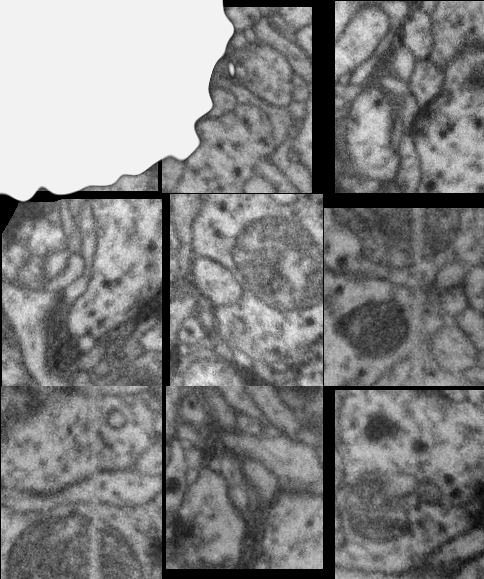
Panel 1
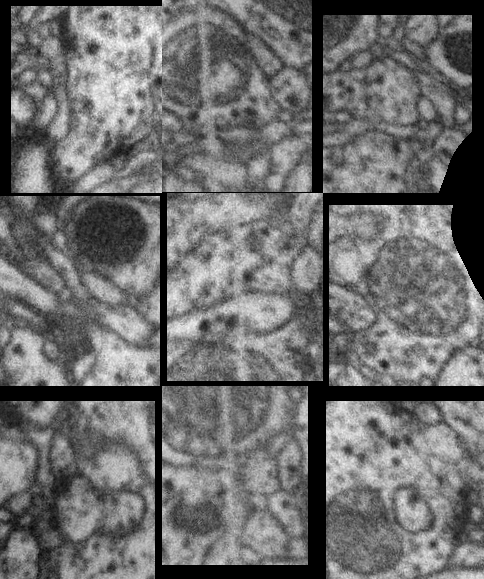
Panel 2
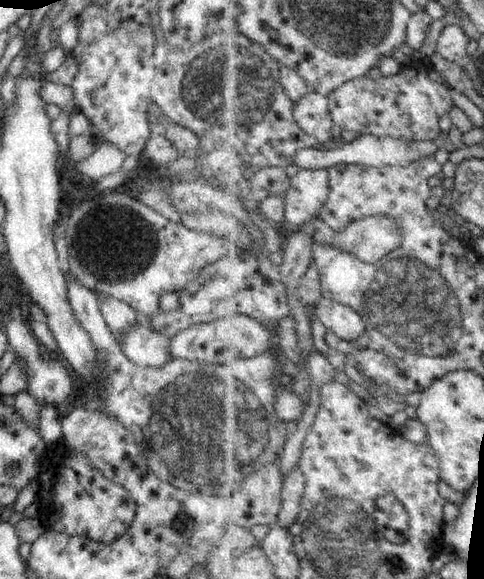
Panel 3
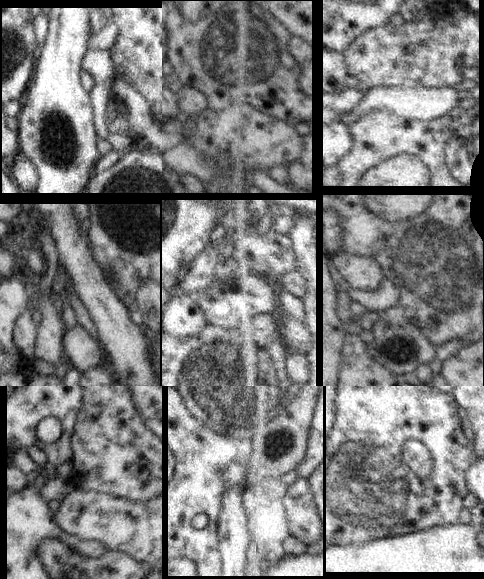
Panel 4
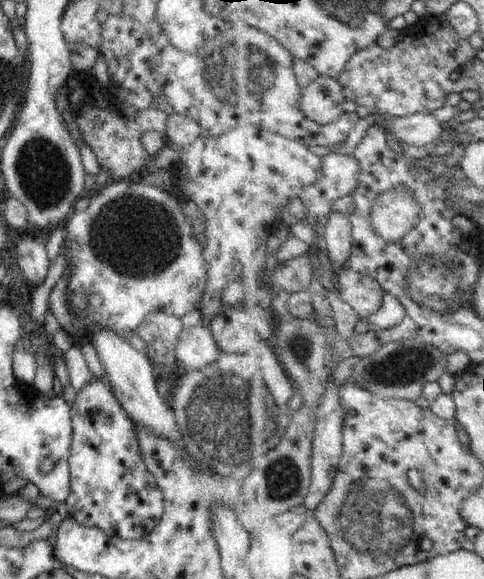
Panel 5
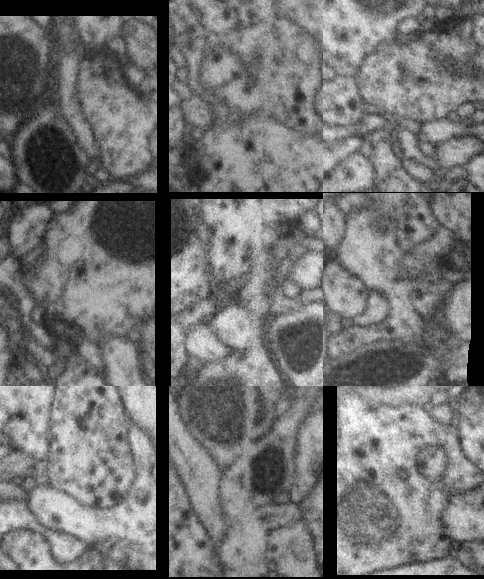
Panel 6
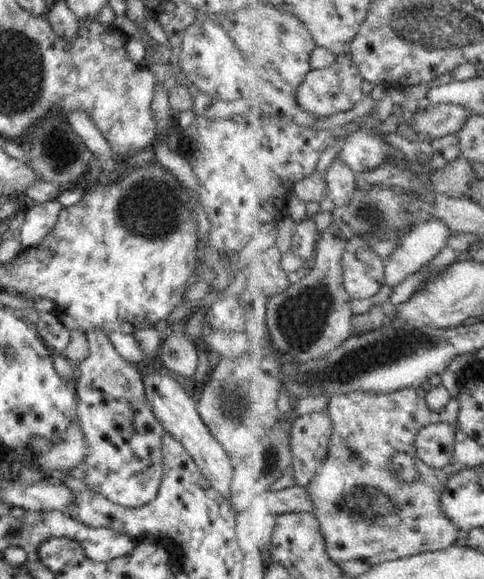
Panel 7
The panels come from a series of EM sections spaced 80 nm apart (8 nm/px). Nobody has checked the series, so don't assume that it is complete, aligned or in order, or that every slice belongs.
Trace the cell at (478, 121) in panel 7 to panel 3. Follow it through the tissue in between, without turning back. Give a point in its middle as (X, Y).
(476, 197)

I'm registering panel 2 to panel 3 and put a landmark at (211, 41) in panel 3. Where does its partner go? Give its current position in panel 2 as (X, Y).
(183, 23)

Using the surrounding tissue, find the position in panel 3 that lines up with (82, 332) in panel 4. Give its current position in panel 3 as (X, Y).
(54, 364)

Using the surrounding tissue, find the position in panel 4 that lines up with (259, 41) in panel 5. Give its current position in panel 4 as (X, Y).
(260, 20)

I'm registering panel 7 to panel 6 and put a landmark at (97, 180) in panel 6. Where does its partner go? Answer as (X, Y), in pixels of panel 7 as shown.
(103, 162)

